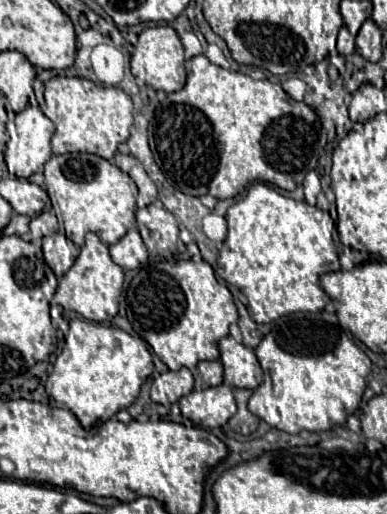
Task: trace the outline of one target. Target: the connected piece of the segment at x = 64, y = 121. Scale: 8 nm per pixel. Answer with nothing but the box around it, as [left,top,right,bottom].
[43,77,133,161]

